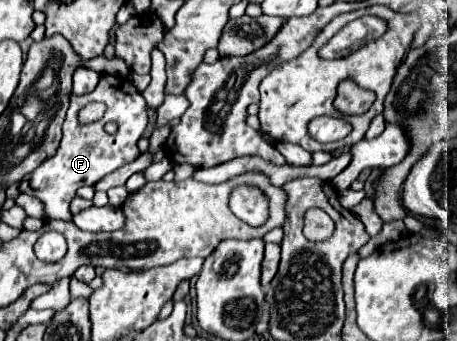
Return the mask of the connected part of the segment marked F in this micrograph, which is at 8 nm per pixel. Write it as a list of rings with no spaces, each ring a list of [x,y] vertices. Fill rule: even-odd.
[[[102,73],[98,87],[90,95],[82,95],[82,97],[70,95],[70,107],[66,111],[66,119],[62,125],[64,137],[62,137],[60,149],[56,151],[54,157],[50,157],[50,161],[42,163],[28,177],[28,193],[38,197],[46,205],[48,219],[72,219],[68,207],[78,187],[96,185],[102,177],[134,161],[140,155],[136,141],[140,139],[146,127],[146,121],[148,121],[146,109],[148,109],[146,101],[142,99],[142,95],[134,89],[134,85],[128,79],[122,79],[118,75],[108,75],[108,73]],[[90,101],[102,101],[106,105],[106,113],[100,121],[92,125],[80,125],[76,121],[76,111]],[[108,121],[118,123],[116,135],[106,135],[104,123]]]

